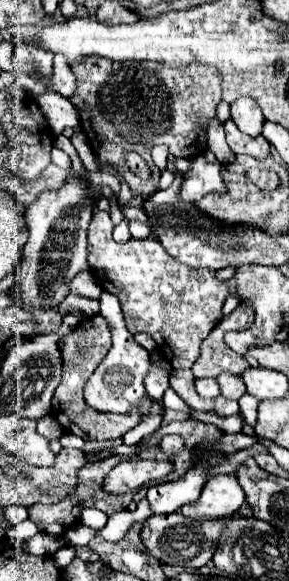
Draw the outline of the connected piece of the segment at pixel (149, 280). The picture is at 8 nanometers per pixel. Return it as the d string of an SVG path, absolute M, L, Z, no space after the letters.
M97 210L89 226L87 262L91 272L103 290L121 300L131 334L149 334L173 368L191 368L199 356L203 338L207 338L211 328L221 320L221 310L229 296L229 282L215 278L211 270L195 270L181 264L153 238L133 238L125 244L117 244L111 232L113 224L109 214Z

